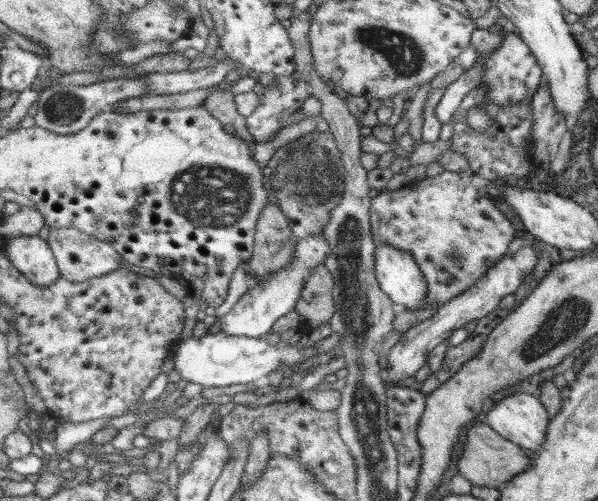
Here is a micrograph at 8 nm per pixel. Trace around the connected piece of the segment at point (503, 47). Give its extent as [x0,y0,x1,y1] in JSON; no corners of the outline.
[479,30,544,106]

